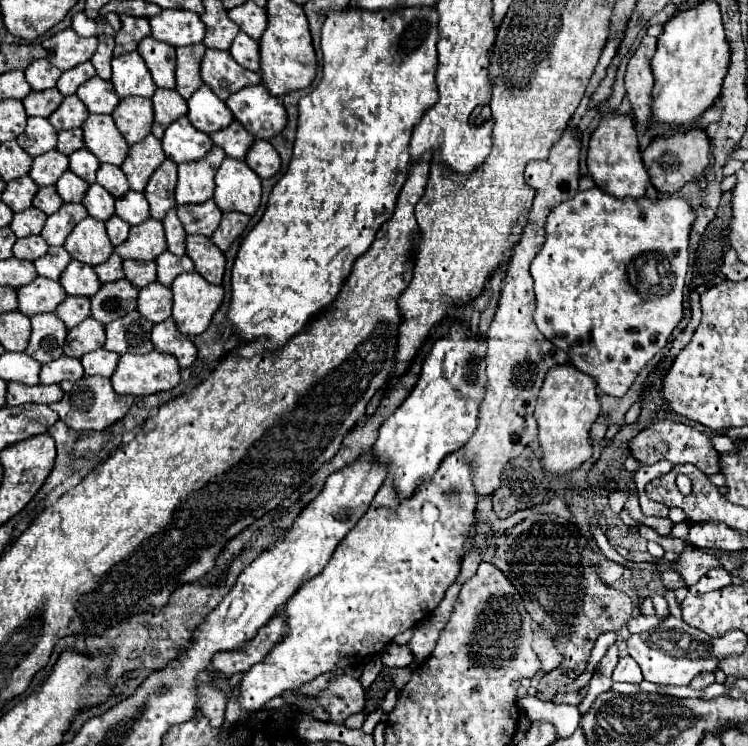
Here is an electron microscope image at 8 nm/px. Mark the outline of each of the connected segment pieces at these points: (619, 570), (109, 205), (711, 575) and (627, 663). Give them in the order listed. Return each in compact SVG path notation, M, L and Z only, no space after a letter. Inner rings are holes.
M604 559L604 561L600 563L600 567L598 567L598 575L602 577L602 583L606 583L606 585L618 581L618 579L622 577L622 573L624 573L624 565L614 563L614 561L610 561L610 559Z
M94 183L86 191L86 197L84 197L82 205L88 209L90 217L94 217L98 221L108 221L114 215L114 201L116 199L104 187Z
M712 569L696 585L690 587L690 593L704 595L706 591L716 591L716 589L722 589L722 587L728 587L728 585L732 585L730 571L726 571L726 569Z
M624 657L624 659L618 661L612 679L614 679L614 681L624 681L624 683L640 685L640 683L642 683L642 673L640 673L640 669L638 669L638 663L636 663L632 657Z

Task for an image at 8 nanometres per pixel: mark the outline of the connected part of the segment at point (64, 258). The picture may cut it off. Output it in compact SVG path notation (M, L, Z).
M50 247L44 257L34 261L34 265L36 265L38 275L48 277L48 279L60 279L62 271L68 267L70 261L72 257L64 247Z

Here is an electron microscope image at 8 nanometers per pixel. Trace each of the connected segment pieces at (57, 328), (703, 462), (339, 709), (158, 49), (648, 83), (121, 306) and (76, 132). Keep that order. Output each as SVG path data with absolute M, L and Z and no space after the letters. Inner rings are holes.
M42 313L32 317L32 337L28 343L26 353L40 361L42 365L54 361L62 355L64 339L66 339L66 325L54 313Z
M664 419L664 421L654 421L648 429L640 431L632 441L630 441L630 451L632 455L644 463L644 465L654 465L662 459L668 459L672 461L674 465L676 463L692 463L696 465L704 475L714 475L718 469L718 451L710 445L710 439L708 435L696 431L692 425L684 425L684 423L678 423L678 421L670 421L670 419Z
M340 675L336 677L328 689L314 697L322 707L326 707L328 715L334 723L342 725L346 717L360 713L364 709L364 689L357 679Z
M146 37L138 45L138 53L146 61L146 67L150 69L152 79L158 87L164 87L164 89L176 87L176 79L174 79L176 49L172 45L156 41L154 37Z
M646 35L636 49L636 53L628 61L628 69L624 75L626 95L630 99L630 107L634 113L634 121L638 129L644 129L652 123L650 119L650 103L652 103L652 87L654 75L650 67L650 59L656 51L656 37Z
M120 279L114 283L104 283L100 291L92 297L92 317L102 325L124 317L136 309L138 289L128 281Z
M70 129L70 131L58 131L58 145L56 149L64 155L74 153L76 149L84 147L84 139L82 139L82 129Z

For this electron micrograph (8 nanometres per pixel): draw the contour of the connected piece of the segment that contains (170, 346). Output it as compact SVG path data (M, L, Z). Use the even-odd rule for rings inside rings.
M166 319L152 329L152 343L158 351L170 353L178 359L180 367L190 367L196 359L196 347L190 337L182 335L174 323L174 319Z

